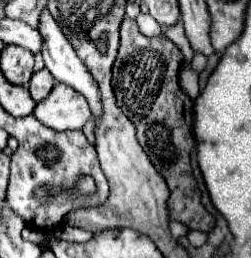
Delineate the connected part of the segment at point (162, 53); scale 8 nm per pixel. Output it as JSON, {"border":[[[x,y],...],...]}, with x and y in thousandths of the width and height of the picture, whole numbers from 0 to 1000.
{"border":[[[498,70],[482,93],[482,178],[450,248],[450,357],[466,411],[522,457],[546,496],[546,535],[625,659],[641,659],[681,760],[673,829],[681,853],[745,868],[761,891],[841,899],[857,876],[849,829],[801,791],[801,744],[761,659],[769,527],[769,388],[713,341],[713,264],[729,209],[657,140],[586,147],[554,124],[538,78]]]}

